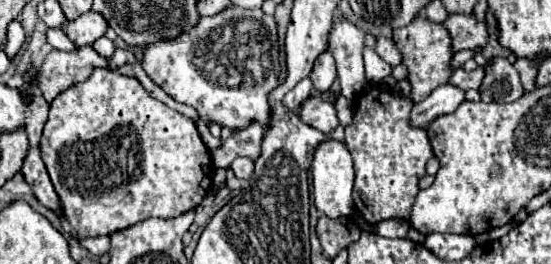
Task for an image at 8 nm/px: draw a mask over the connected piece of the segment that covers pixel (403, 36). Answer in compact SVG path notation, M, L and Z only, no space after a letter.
M416 17L408 27L396 29L394 39L408 65L408 79L412 83L412 101L422 101L422 97L430 95L430 91L448 81L452 73L450 59L454 57L454 51L450 49L450 41L446 41L446 33L442 33L442 29L438 29L434 21Z

